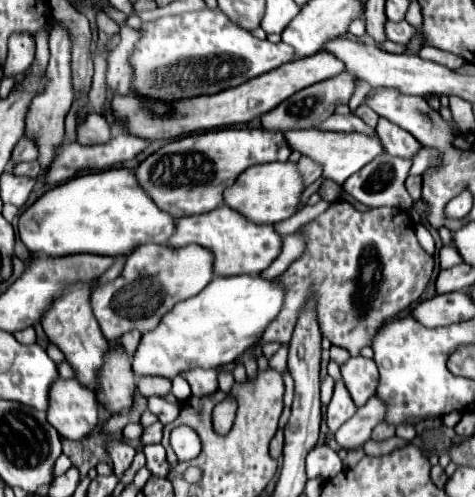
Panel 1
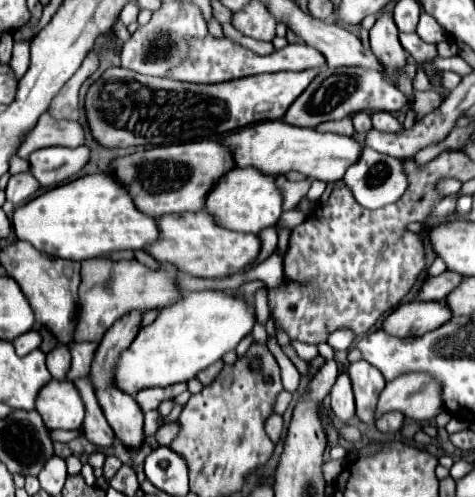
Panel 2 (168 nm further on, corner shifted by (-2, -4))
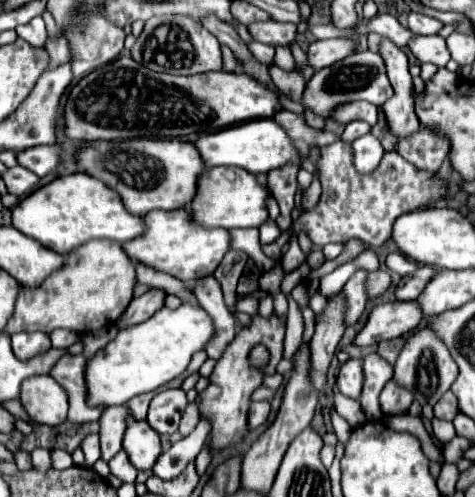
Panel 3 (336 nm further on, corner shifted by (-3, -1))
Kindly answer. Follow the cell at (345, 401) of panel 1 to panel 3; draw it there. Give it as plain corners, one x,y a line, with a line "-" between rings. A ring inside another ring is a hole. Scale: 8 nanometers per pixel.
350,358
348,362
344,362
340,366
340,374
338,374
338,390
352,398
352,400
358,400
360,398
360,390
362,390
362,382
364,382
364,376
362,376
362,362
358,358

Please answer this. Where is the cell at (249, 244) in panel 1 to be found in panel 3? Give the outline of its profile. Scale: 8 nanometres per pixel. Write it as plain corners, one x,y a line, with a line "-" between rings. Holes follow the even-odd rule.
178,208
170,212
162,212
162,210
148,212
144,222
148,226
146,234
122,244
122,248
128,252
132,260
148,264
156,270
168,272
174,278
184,280
184,282
212,276
218,264
222,262
222,258
226,256
226,252
230,252
232,248
232,236
228,230
206,228
206,226
196,224
186,208

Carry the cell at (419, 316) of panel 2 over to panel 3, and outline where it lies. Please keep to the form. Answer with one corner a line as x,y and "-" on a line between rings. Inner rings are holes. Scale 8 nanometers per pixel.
388,302
378,304
354,344
372,346
390,338
398,338
414,332
424,320
422,308
416,302

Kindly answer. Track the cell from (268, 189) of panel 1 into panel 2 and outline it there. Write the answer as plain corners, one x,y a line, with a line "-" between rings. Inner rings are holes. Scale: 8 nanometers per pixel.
243,167
243,169
231,169
221,175
221,179
207,197
205,209
223,229
257,235
265,227
273,227
277,223
281,215
281,203
283,197
275,187
275,177
261,175
255,167

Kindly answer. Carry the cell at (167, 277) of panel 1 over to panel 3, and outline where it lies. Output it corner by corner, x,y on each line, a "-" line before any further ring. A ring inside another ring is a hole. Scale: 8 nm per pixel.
90,240
82,248
66,254
66,264
48,276
42,288
20,288
14,316
6,326
6,334
14,332
46,332
66,328
72,332
90,332
114,324
134,298
136,268
118,242

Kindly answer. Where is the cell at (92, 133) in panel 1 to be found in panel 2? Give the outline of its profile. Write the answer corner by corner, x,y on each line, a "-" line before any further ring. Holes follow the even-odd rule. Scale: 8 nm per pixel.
45,111
37,125
23,137
21,147
17,149
17,155
21,159
27,159
33,151
43,147
79,147
85,141
85,127
77,121
63,121
55,119

